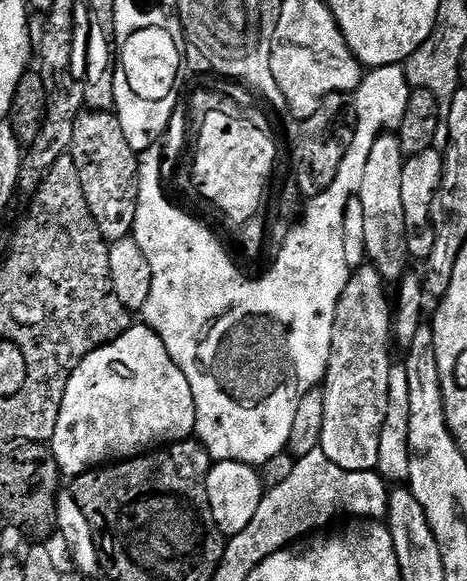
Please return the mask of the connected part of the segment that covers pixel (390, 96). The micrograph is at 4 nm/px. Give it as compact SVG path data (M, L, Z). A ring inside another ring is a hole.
M395 64L368 70L364 74L363 81L359 83L358 89L353 92L355 136L345 153L345 161L341 161L341 169L337 169L337 173L343 173L350 195L354 196L360 190L362 177L365 176L366 161L373 150L374 142L384 134L385 129L394 128L405 117L412 90L404 66Z

